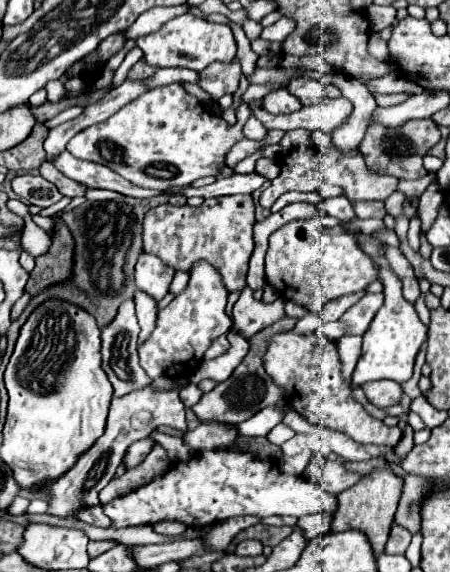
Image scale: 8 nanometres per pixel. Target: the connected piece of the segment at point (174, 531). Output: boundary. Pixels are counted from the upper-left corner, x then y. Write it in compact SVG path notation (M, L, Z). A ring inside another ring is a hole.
M159 521L159 523L155 523L153 525L153 529L157 531L157 533L163 533L163 535L179 535L179 533L183 533L187 527L181 523L181 521Z

